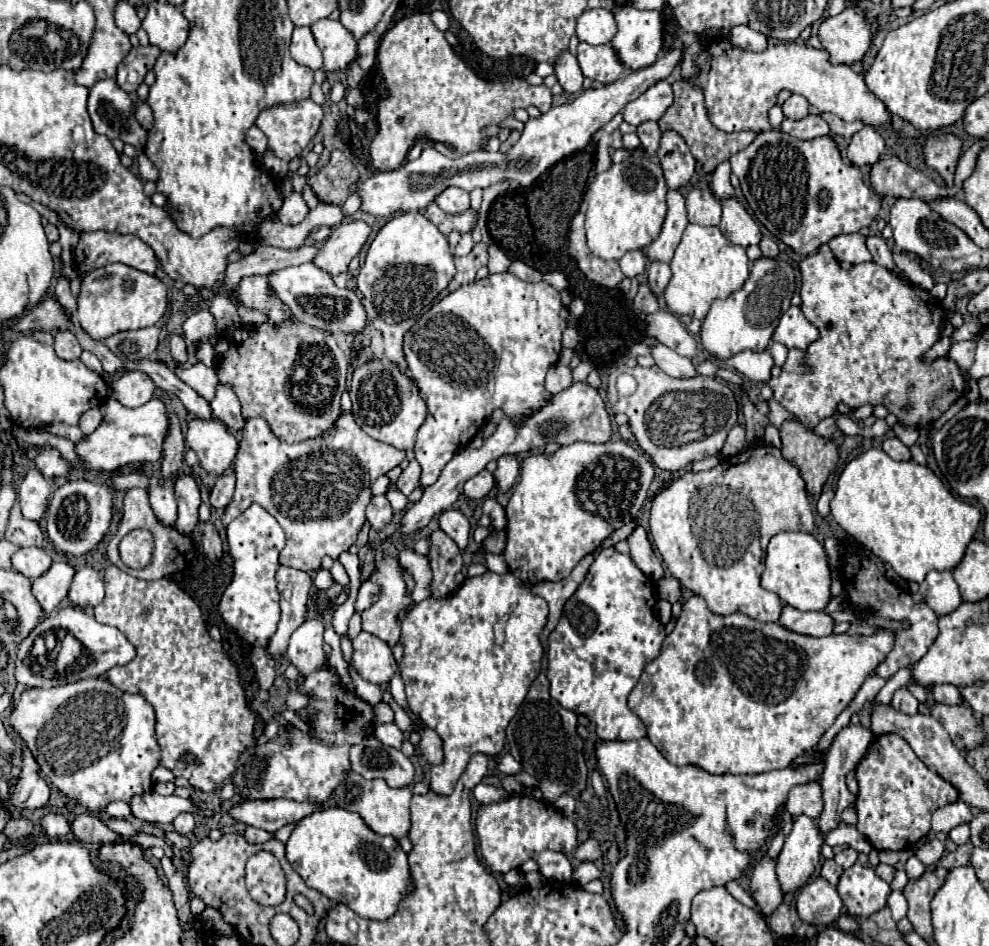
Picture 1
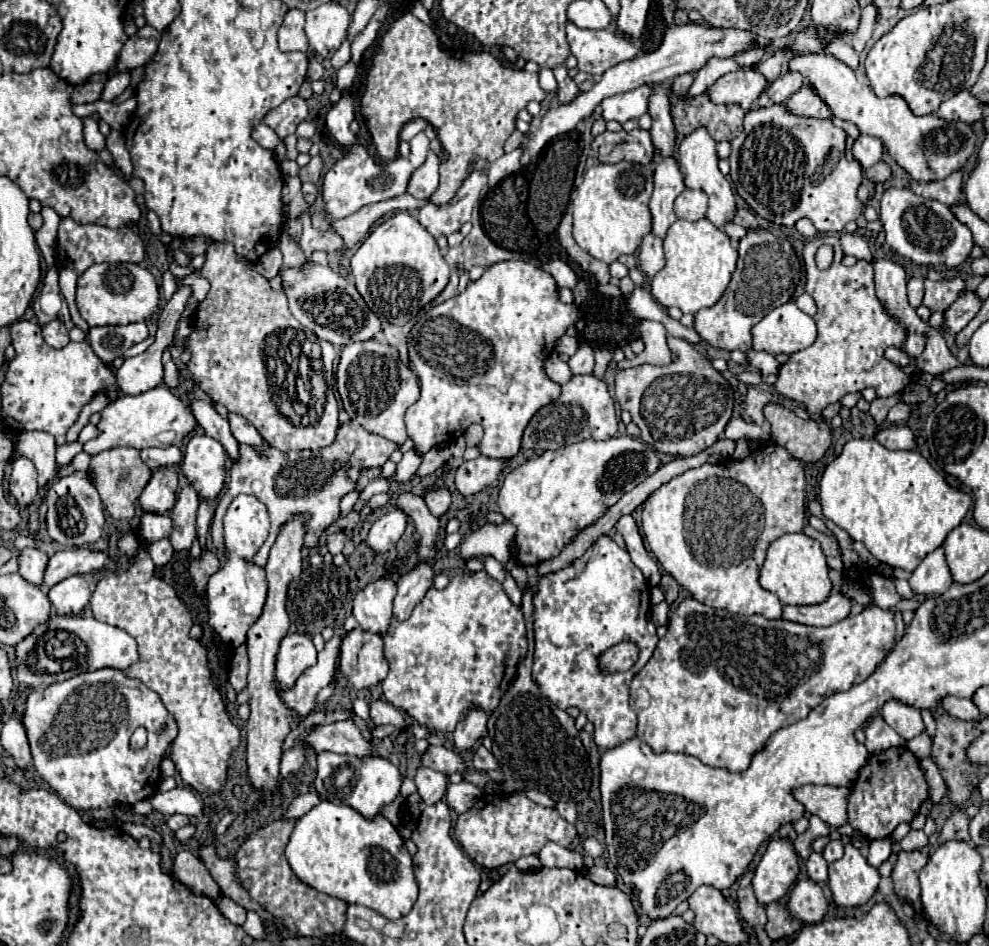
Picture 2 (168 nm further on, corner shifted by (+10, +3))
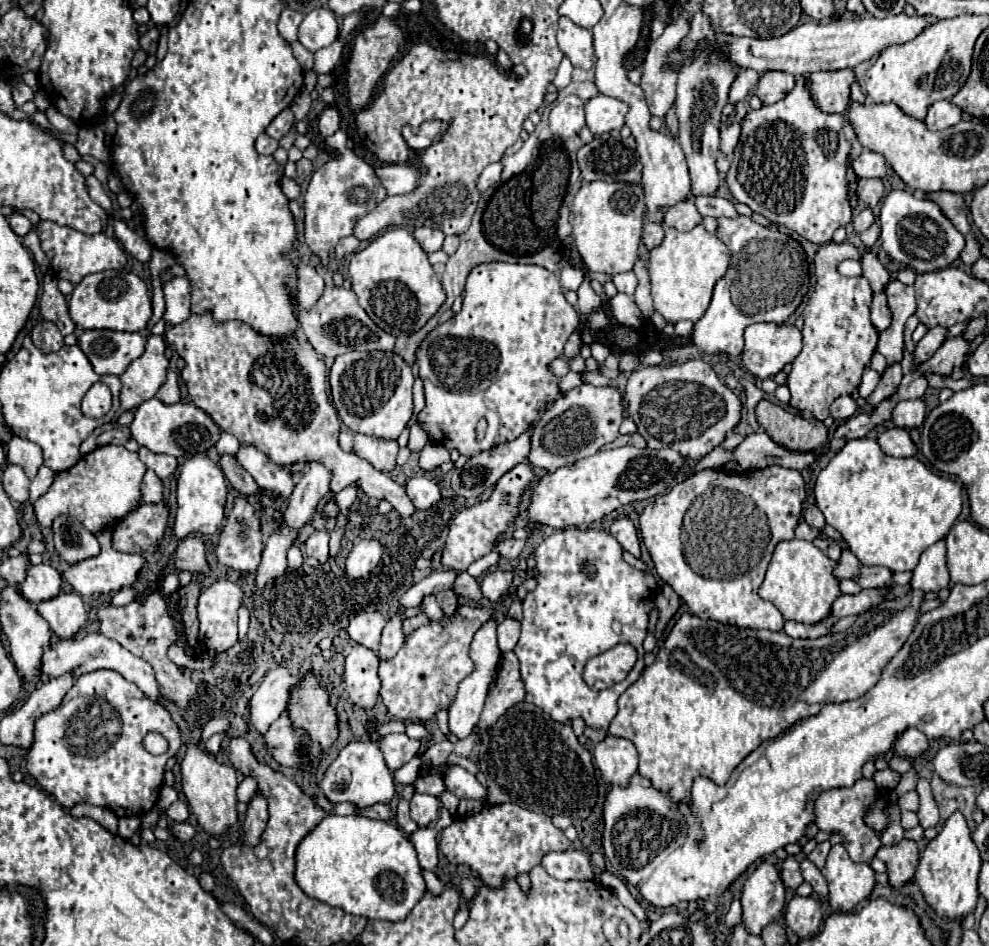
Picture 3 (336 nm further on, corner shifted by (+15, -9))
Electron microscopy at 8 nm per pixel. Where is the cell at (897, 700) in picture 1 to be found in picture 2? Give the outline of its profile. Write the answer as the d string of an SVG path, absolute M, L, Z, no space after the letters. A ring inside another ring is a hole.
M890 700L890 702L884 704L882 718L904 740L910 740L914 736L920 736L926 730L926 726L922 722L920 710L918 708L912 708L912 706L906 706L906 704L900 704L896 700Z

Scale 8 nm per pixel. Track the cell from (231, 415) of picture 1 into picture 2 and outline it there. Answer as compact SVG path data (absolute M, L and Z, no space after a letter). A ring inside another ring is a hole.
M230 414L228 416L228 420L230 420L230 428L232 428L232 434L234 434L234 438L240 442L240 444L246 444L246 446L264 446L266 442L264 442L264 438L260 436L260 432L246 420L246 418L242 418L242 416L234 416L234 414Z

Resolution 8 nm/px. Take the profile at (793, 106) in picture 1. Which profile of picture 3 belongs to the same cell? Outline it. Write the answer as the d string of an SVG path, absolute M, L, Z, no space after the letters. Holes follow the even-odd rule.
M765 72L757 84L755 94L761 98L763 104L775 104L793 90L793 84L795 76L787 72Z

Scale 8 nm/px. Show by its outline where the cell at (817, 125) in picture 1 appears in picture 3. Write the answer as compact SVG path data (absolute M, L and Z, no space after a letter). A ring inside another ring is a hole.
M837 70L837 72L815 72L809 74L809 92L813 92L813 100L817 100L817 108L821 112L845 112L849 104L849 86L855 82L853 70Z

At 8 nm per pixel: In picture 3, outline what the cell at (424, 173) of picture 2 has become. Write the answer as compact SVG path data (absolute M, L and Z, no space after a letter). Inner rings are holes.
M417 162L405 164L387 164L375 170L381 182L385 184L389 196L403 196L413 192L421 180L421 168Z

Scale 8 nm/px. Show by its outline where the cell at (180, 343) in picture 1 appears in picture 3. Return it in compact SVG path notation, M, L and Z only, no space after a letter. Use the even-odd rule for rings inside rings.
M173 370L167 372L167 382L159 388L159 392L155 396L165 404L179 402L179 376L177 376L177 372L173 372Z

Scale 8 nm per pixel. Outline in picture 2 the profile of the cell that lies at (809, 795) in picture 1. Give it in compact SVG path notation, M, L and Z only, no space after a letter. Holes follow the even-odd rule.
M802 786L794 790L796 800L806 806L806 812L820 816L826 824L838 828L848 824L848 786Z

